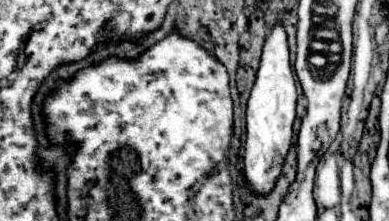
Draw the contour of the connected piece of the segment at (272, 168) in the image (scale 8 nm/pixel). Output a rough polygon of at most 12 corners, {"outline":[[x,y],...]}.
{"outline":[[288,34],[266,36],[246,110],[244,172],[268,194],[292,144]]}

